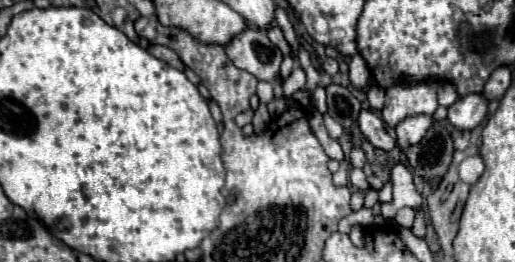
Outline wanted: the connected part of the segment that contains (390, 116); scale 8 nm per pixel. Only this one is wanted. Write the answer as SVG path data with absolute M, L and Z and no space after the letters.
M422 82L416 86L392 86L386 90L386 106L382 110L382 120L386 126L396 128L408 116L434 114L438 108L436 82Z

